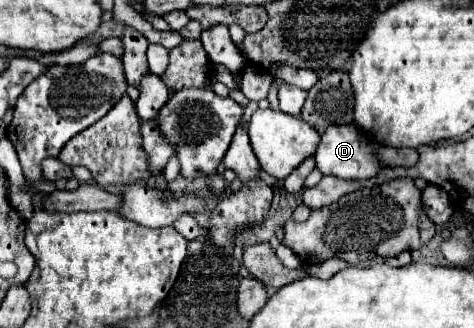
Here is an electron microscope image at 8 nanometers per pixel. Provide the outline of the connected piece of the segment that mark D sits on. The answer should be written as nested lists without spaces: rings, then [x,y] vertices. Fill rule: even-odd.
[[[354,124],[350,126],[330,126],[318,144],[318,150],[314,154],[316,158],[316,168],[322,174],[330,174],[336,178],[346,178],[346,180],[362,180],[362,178],[372,178],[380,172],[380,162],[374,158],[374,150],[378,148],[378,142],[370,142],[370,136],[362,136]]]

